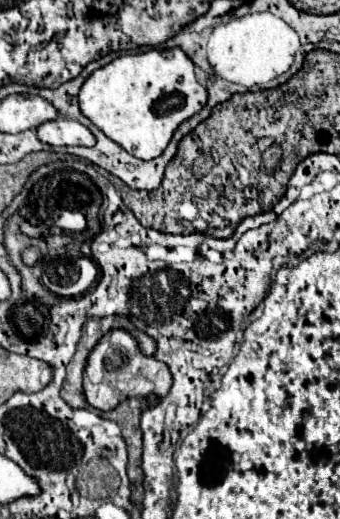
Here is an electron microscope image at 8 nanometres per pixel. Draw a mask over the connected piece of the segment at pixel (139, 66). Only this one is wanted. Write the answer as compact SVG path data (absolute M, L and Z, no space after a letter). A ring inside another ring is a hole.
M178 47L116 57L86 79L78 95L80 111L128 153L150 161L164 153L178 125L200 113L208 101L194 69L194 61Z

